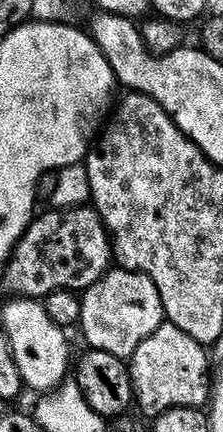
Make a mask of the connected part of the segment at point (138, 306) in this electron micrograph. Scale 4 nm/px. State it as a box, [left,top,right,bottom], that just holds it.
[79,268,165,360]

